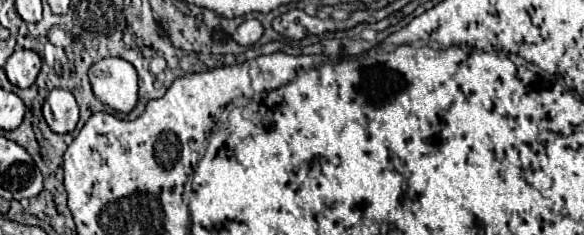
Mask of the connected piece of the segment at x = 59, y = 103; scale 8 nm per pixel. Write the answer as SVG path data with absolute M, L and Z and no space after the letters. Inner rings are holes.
M61 88L51 90L43 104L43 116L53 132L57 134L73 132L79 120L79 108L73 94Z

